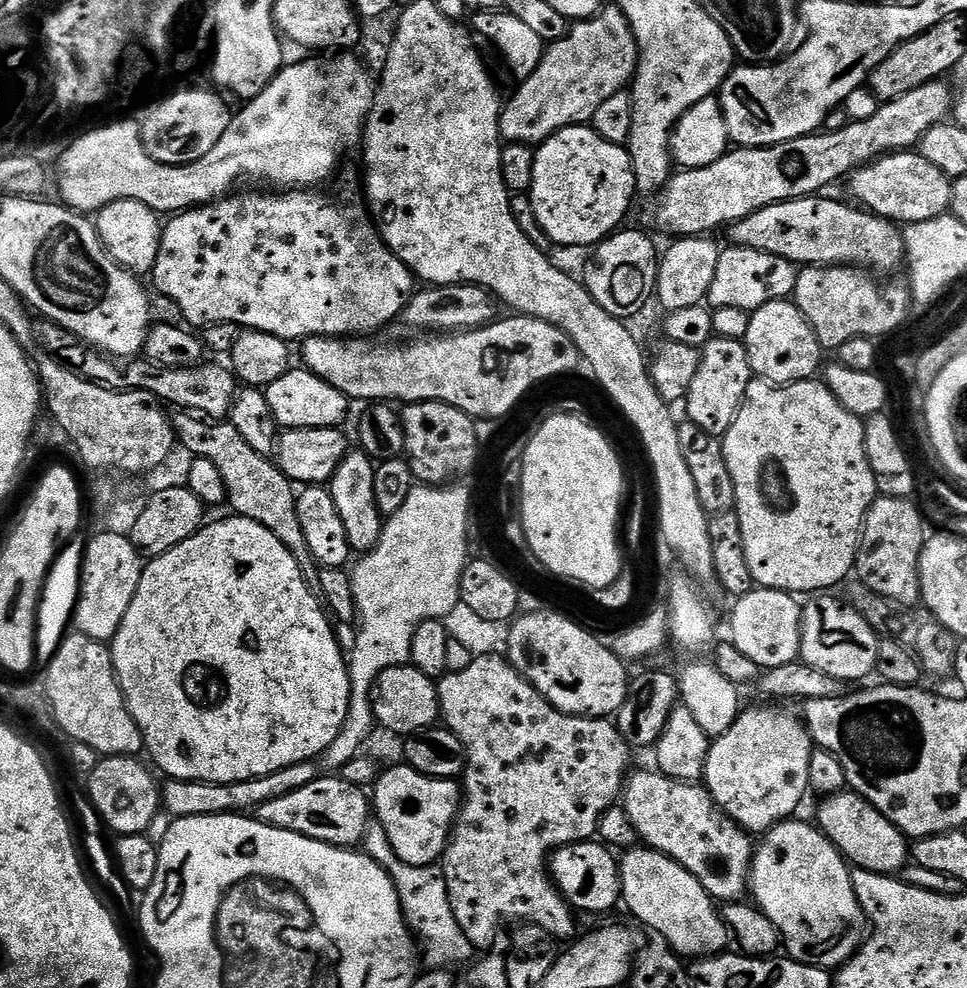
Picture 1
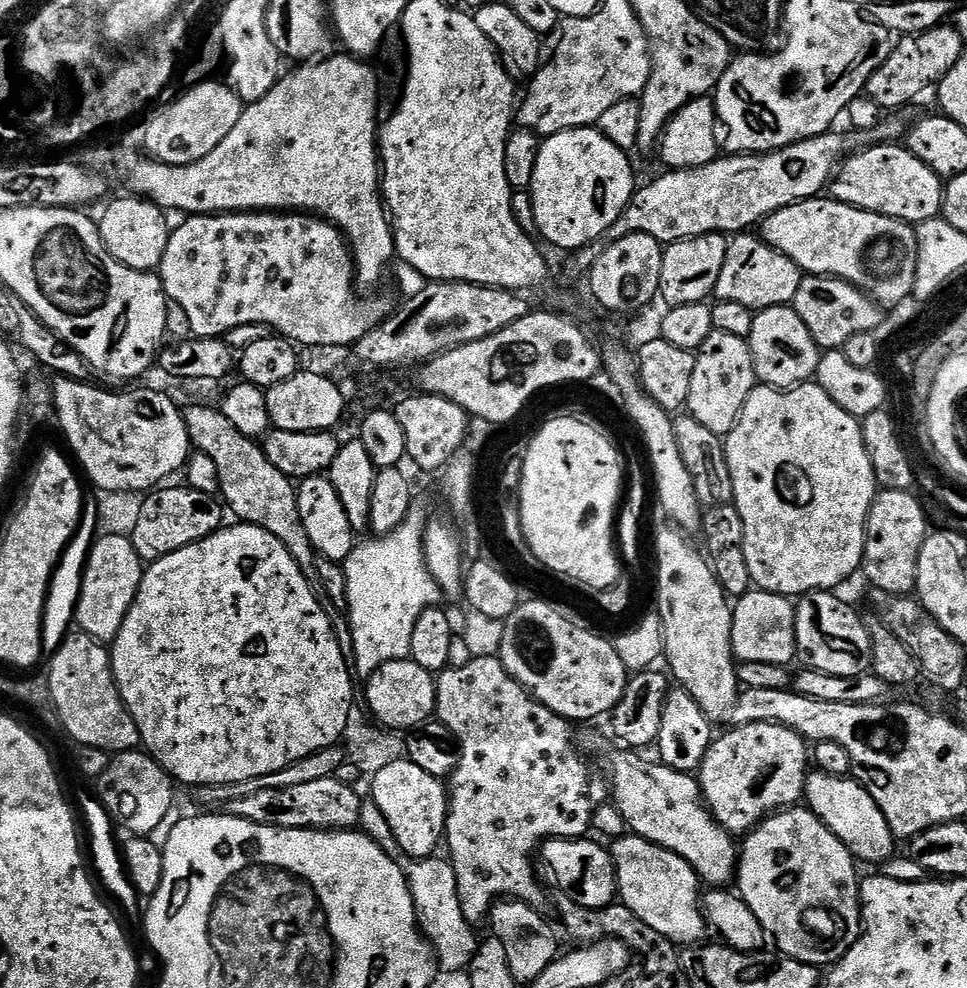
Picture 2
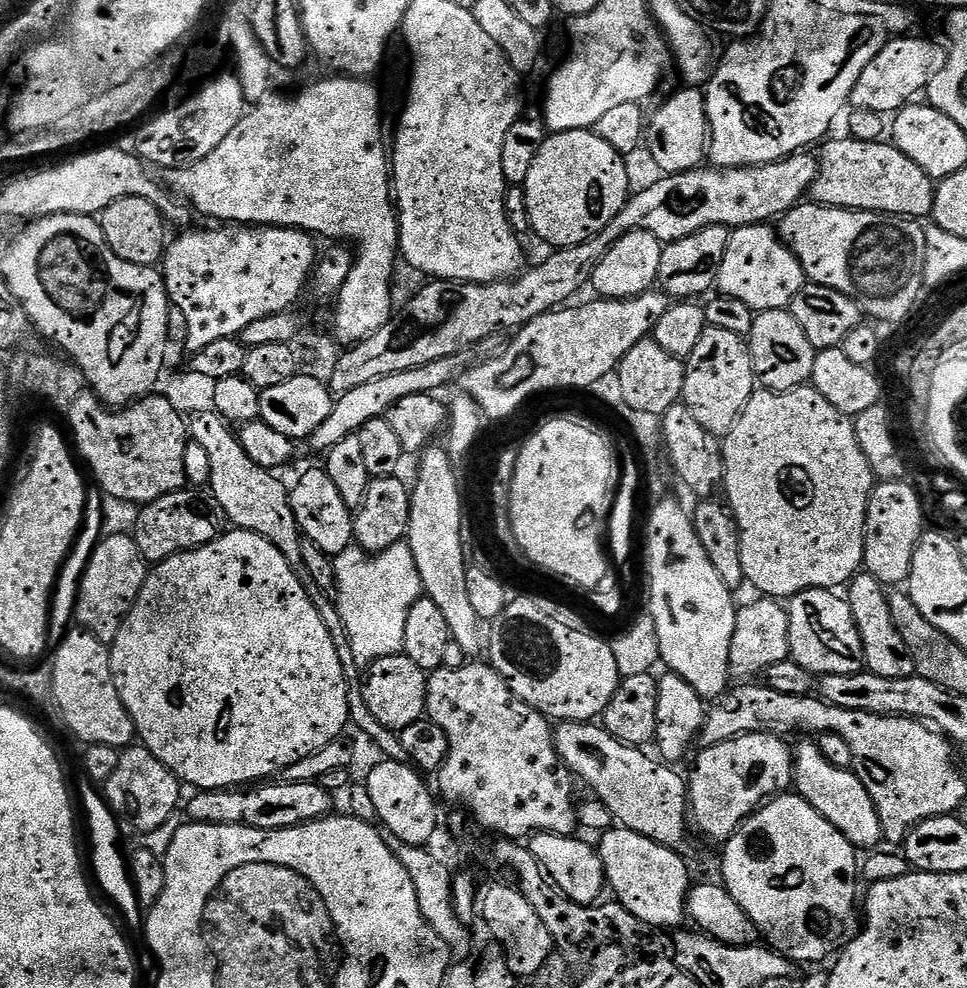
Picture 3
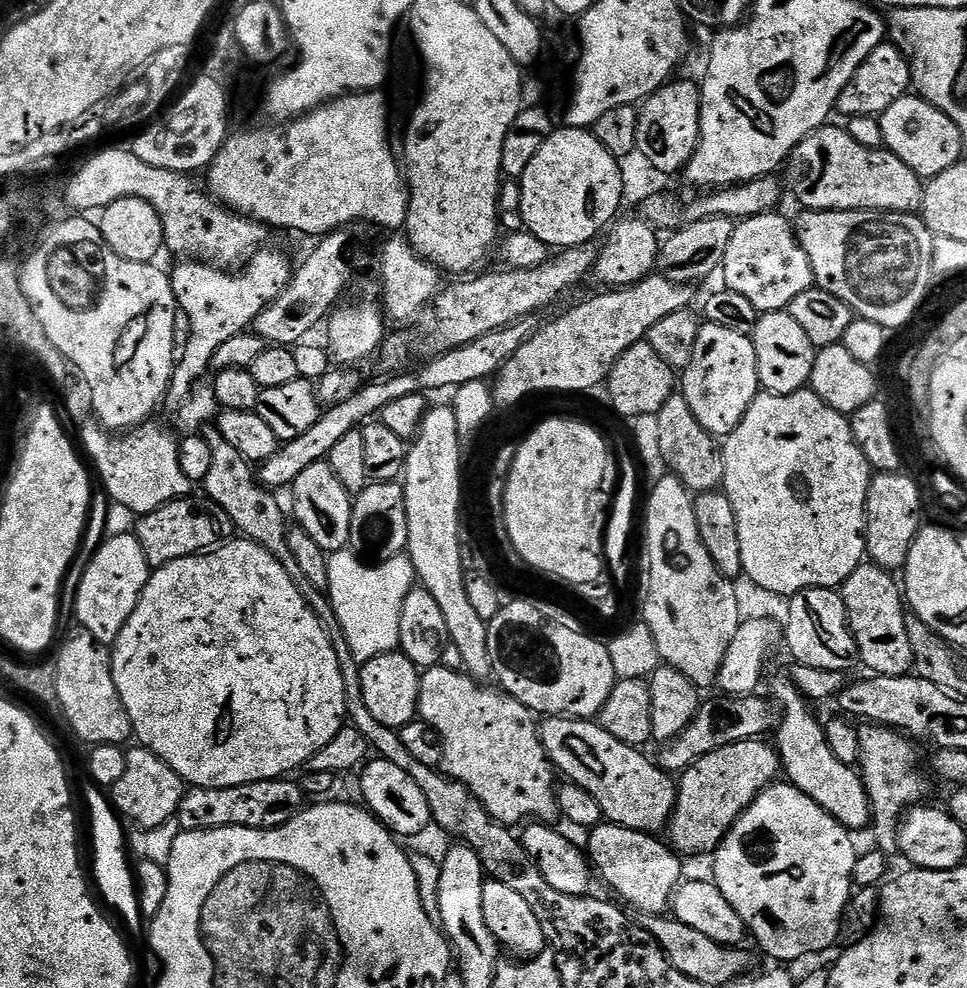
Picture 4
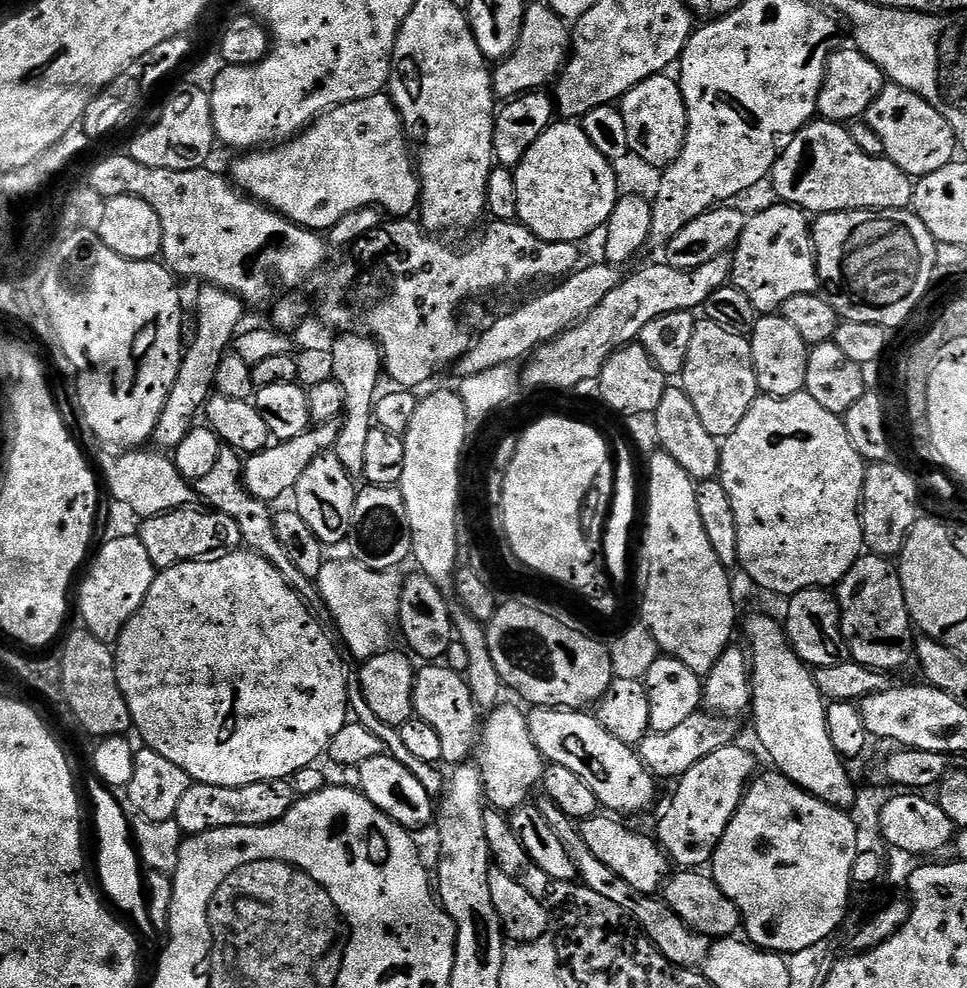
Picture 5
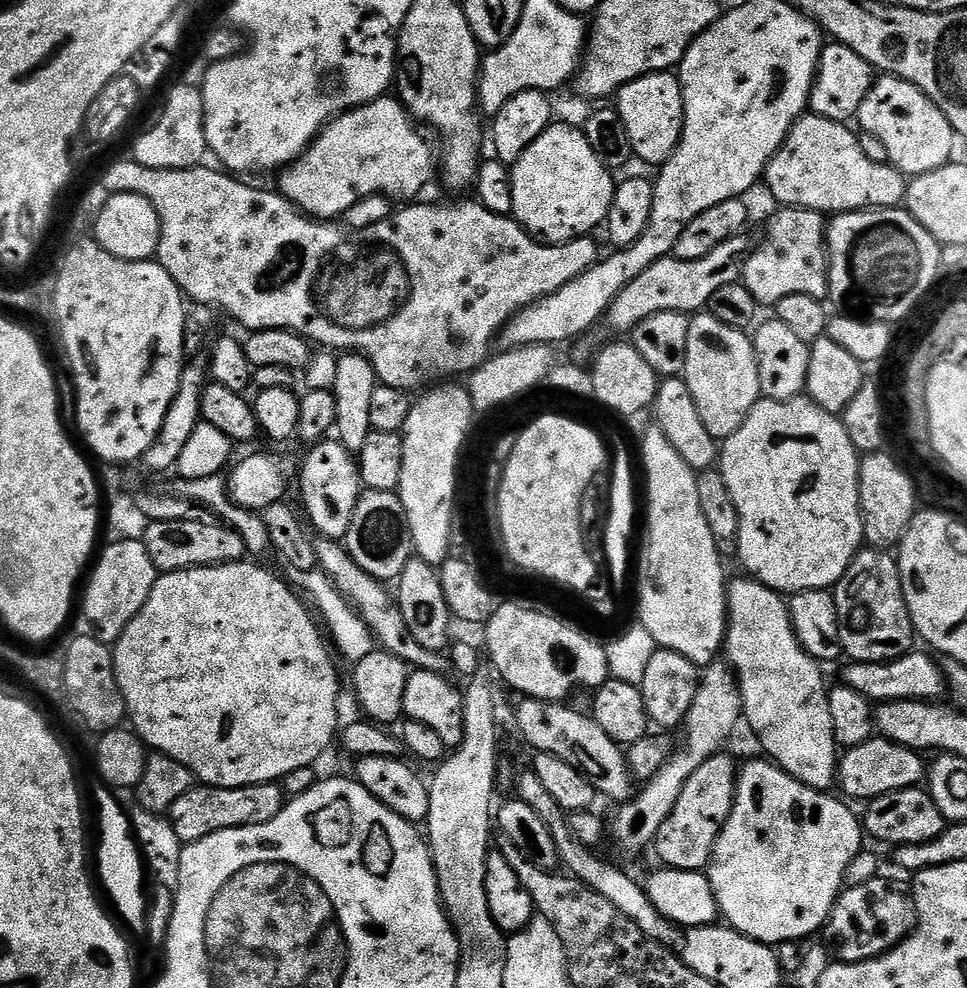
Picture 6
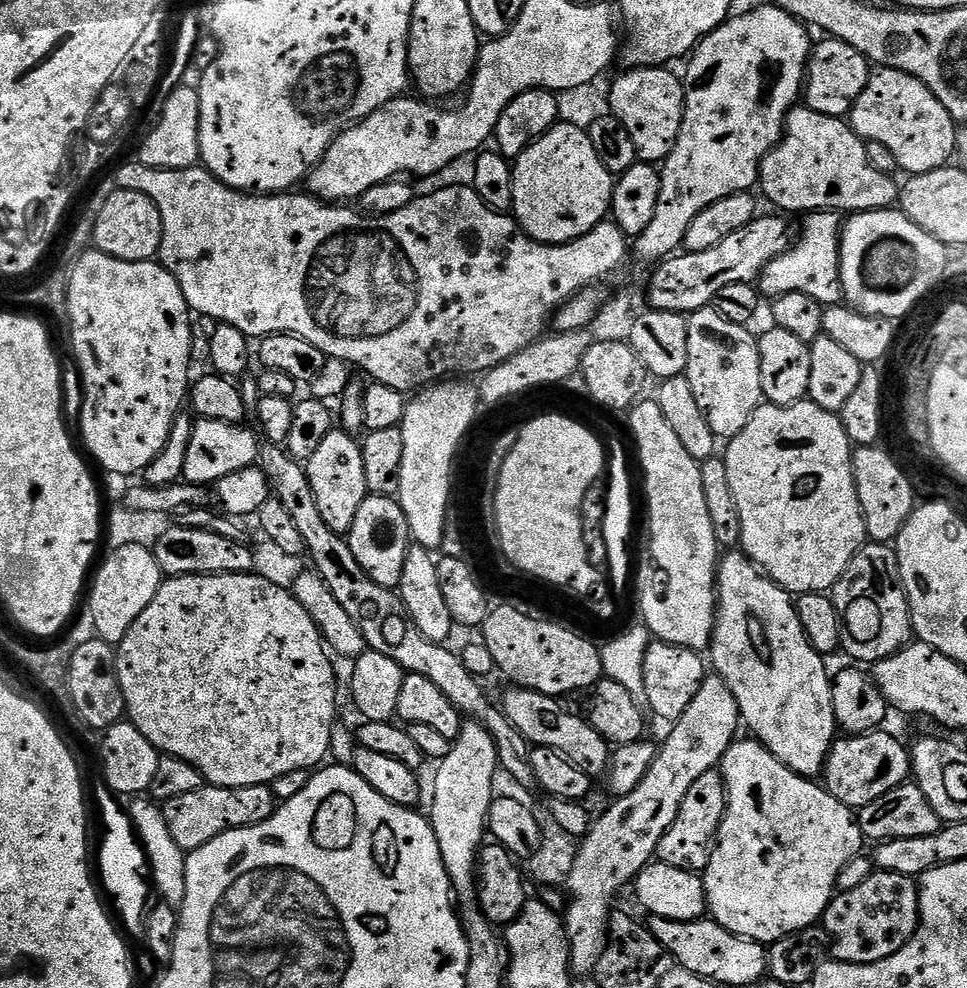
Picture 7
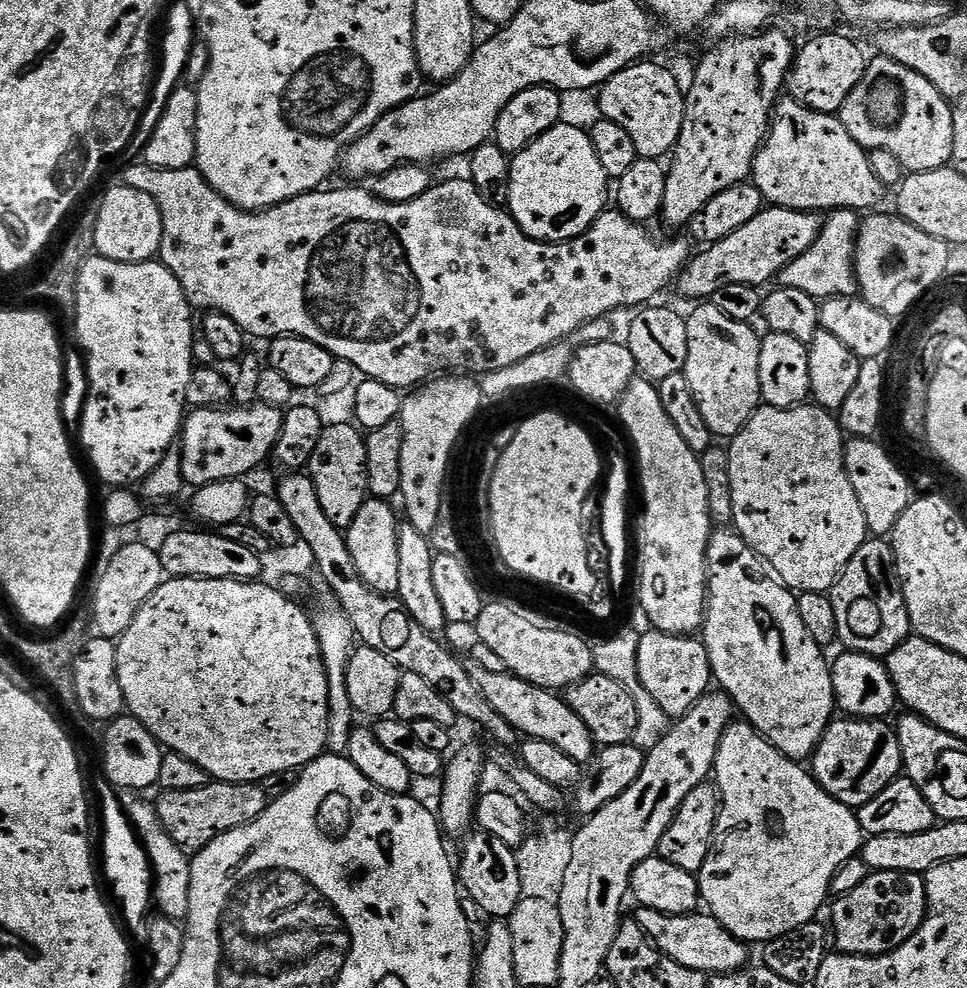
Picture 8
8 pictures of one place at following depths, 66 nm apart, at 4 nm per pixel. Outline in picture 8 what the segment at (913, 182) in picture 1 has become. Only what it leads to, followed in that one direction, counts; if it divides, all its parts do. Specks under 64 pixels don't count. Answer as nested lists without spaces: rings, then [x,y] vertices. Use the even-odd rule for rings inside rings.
[[[791,98],[781,99],[772,113],[770,131],[752,164],[751,179],[769,205],[793,208],[799,212],[819,213],[820,208],[865,210],[874,207],[886,195],[884,184],[878,182],[878,178],[874,178],[874,170],[870,170],[868,152],[861,144],[854,142],[854,138],[850,138],[843,122],[835,115],[815,112]]]

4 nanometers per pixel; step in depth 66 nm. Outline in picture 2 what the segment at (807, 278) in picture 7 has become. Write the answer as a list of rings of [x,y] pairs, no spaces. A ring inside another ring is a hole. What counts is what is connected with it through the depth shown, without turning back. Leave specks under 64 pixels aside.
[[[736,234],[729,239],[726,263],[722,266],[714,296],[716,300],[739,302],[753,310],[782,308],[795,301],[801,279],[799,266],[786,258],[786,254],[774,250],[759,235]]]

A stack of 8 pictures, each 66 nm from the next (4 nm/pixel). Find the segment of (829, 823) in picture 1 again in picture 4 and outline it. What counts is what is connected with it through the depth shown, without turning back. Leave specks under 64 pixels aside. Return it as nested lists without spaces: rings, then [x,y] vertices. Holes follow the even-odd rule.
[[[784,678],[784,680],[780,680],[777,682],[776,685],[773,686],[772,692],[774,695],[776,695],[775,703],[778,705],[780,703],[780,708],[782,711],[784,711],[784,717],[779,717],[778,723],[775,725],[774,728],[774,737],[776,736],[776,740],[774,739],[774,747],[777,752],[780,753],[780,762],[782,765],[782,772],[783,775],[786,777],[787,783],[793,784],[795,788],[798,790],[802,790],[802,794],[806,794],[810,797],[811,800],[814,802],[818,802],[818,806],[822,806],[822,810],[826,810],[829,812],[829,814],[837,821],[839,821],[840,824],[844,825],[845,828],[849,830],[857,830],[856,828],[864,828],[867,829],[869,827],[870,821],[872,819],[872,801],[868,799],[868,791],[864,788],[864,781],[857,769],[853,767],[851,764],[843,764],[842,762],[838,762],[838,758],[834,758],[834,750],[830,750],[830,746],[826,742],[826,734],[824,733],[824,725],[821,723],[821,721],[818,719],[815,720],[814,717],[812,717],[812,712],[808,707],[810,707],[809,701],[805,699],[805,696],[799,692],[799,690],[796,689],[796,685],[792,683],[791,679]]]

